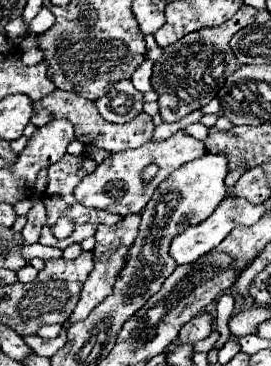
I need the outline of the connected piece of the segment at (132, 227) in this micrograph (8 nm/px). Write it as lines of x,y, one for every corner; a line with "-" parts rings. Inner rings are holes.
128,215
122,219
122,223
114,225
114,227
106,227
106,225
100,225
98,231
96,231
96,245
94,245
94,269
90,271
84,287
82,287
82,293
80,293
80,301
76,305
76,309
72,311
72,315
64,321
62,329
70,327
72,323
80,321
80,319
86,319
90,315
90,311
102,303
108,295
112,295
112,289
114,289
114,283
122,271
122,267
126,265
126,259
128,259
128,251
130,251
130,245
134,243
136,235
138,235
138,215

